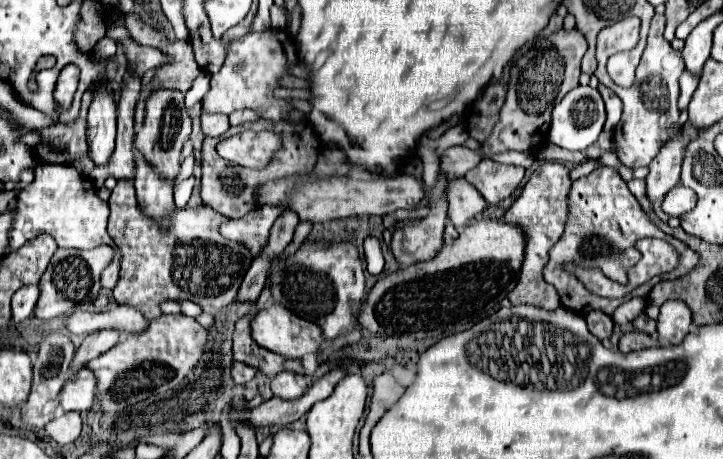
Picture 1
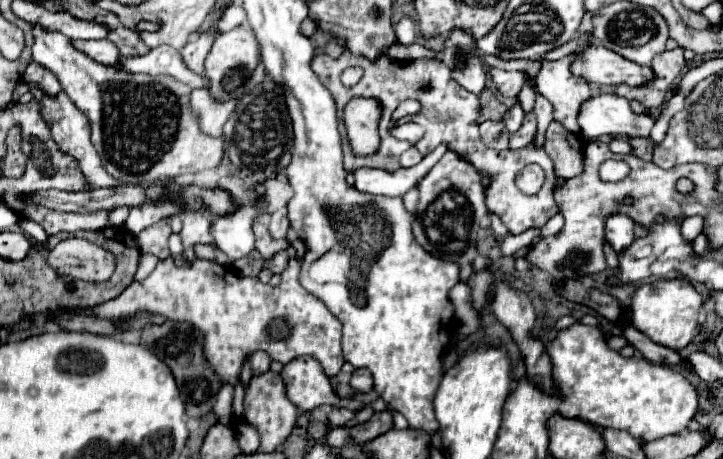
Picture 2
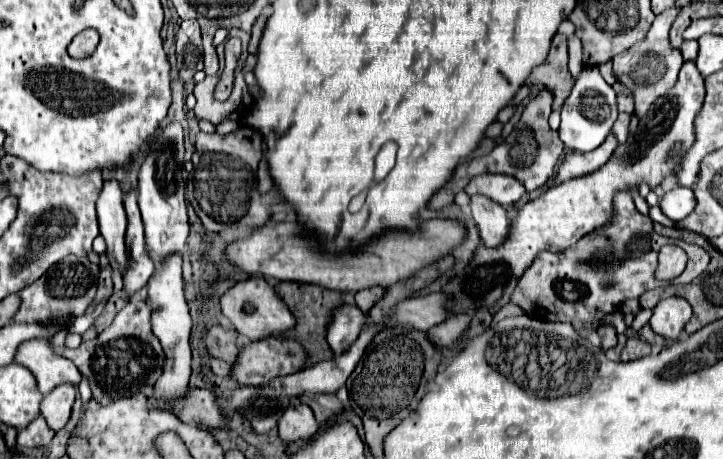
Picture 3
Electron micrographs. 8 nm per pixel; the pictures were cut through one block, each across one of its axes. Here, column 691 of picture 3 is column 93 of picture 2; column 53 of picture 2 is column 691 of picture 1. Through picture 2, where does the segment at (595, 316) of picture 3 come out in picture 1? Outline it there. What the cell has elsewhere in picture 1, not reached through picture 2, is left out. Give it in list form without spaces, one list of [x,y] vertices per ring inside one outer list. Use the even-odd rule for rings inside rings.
[[[596,168],[588,176],[582,176],[582,178],[574,180],[572,188],[568,192],[568,206],[570,206],[570,210],[568,210],[568,220],[564,222],[564,234],[550,248],[548,262],[546,262],[544,270],[542,270],[544,280],[548,284],[556,286],[564,308],[572,308],[572,310],[576,310],[580,314],[586,314],[586,312],[592,312],[592,310],[602,310],[606,314],[614,314],[614,310],[620,304],[624,304],[624,302],[628,302],[632,298],[644,296],[646,292],[652,290],[652,286],[656,286],[662,280],[676,280],[676,278],[688,274],[688,270],[692,270],[698,264],[698,252],[690,250],[690,246],[686,246],[684,242],[664,234],[650,220],[650,216],[640,208],[638,200],[634,198],[634,194],[628,190],[626,182],[618,176],[618,172],[614,168]],[[640,238],[662,238],[662,240],[666,240],[668,244],[672,244],[680,252],[680,262],[674,268],[674,272],[668,272],[668,274],[652,278],[648,284],[642,284],[642,286],[634,288],[630,292],[630,296],[624,296],[624,298],[618,298],[618,300],[594,296],[592,292],[588,292],[584,288],[584,284],[580,280],[576,280],[566,270],[562,270],[562,262],[576,260],[582,266],[600,268],[610,280],[616,280],[620,284],[628,284],[626,270],[638,260],[638,252],[634,250],[634,242],[640,240]]]

